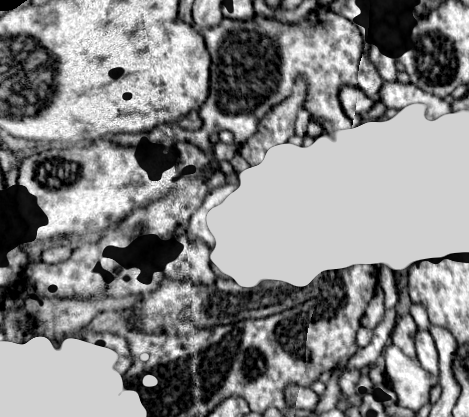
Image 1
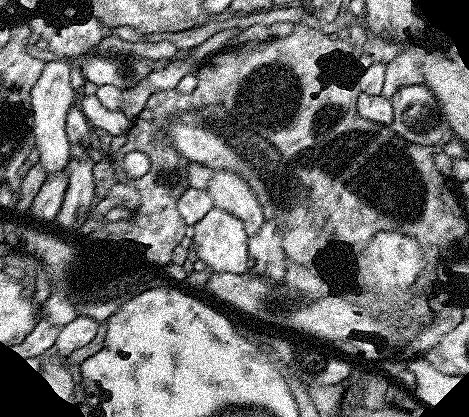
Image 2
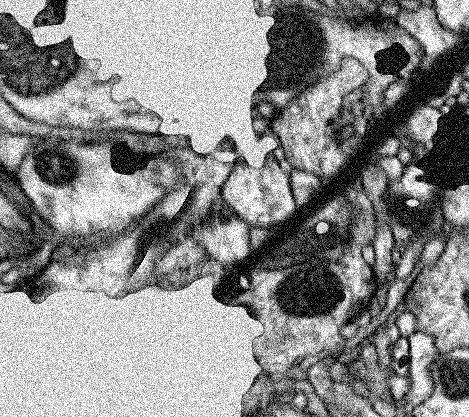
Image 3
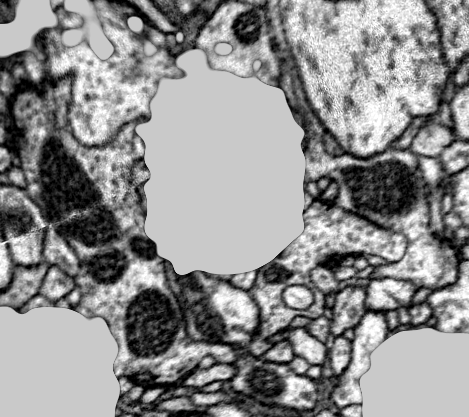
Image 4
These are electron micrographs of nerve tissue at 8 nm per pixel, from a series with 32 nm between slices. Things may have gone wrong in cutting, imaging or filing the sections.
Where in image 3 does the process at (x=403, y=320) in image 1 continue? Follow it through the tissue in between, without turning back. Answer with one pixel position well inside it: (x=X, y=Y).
(x=388, y=339)

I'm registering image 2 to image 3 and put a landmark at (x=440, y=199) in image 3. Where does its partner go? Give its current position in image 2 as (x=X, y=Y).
(x=95, y=47)

